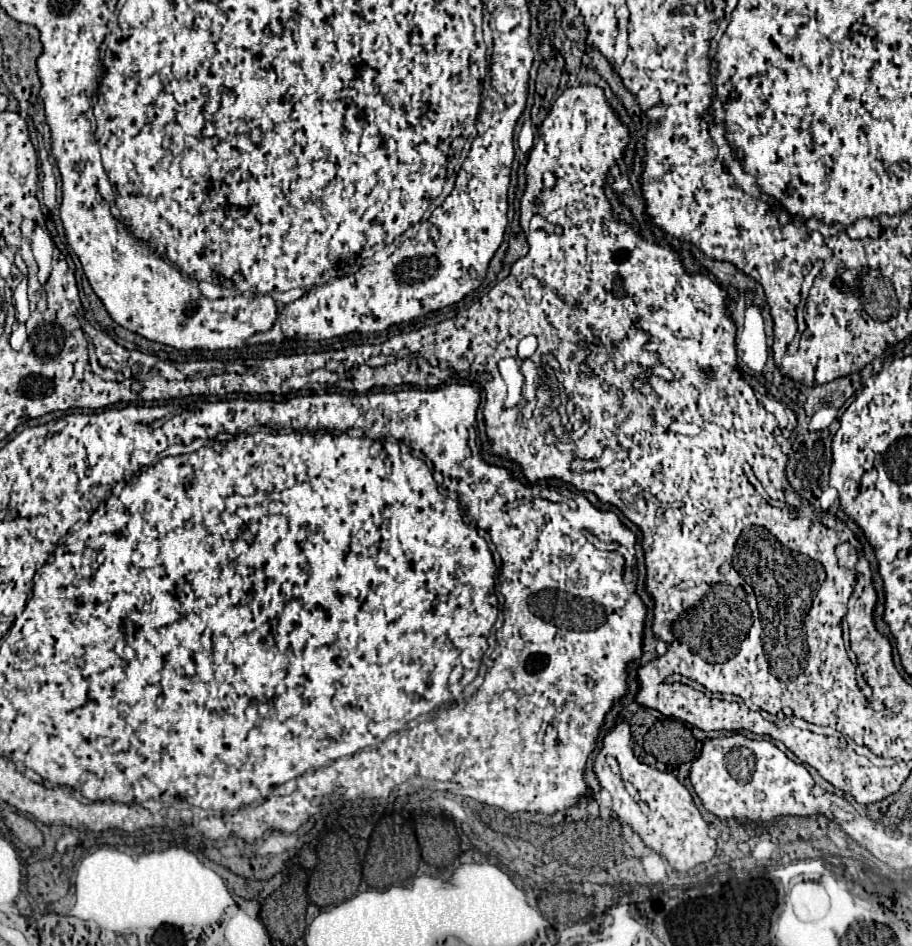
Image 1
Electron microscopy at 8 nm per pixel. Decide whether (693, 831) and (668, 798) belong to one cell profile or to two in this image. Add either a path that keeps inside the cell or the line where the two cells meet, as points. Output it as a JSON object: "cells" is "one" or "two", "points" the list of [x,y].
{"cells":"one","points":[[686,826]]}

